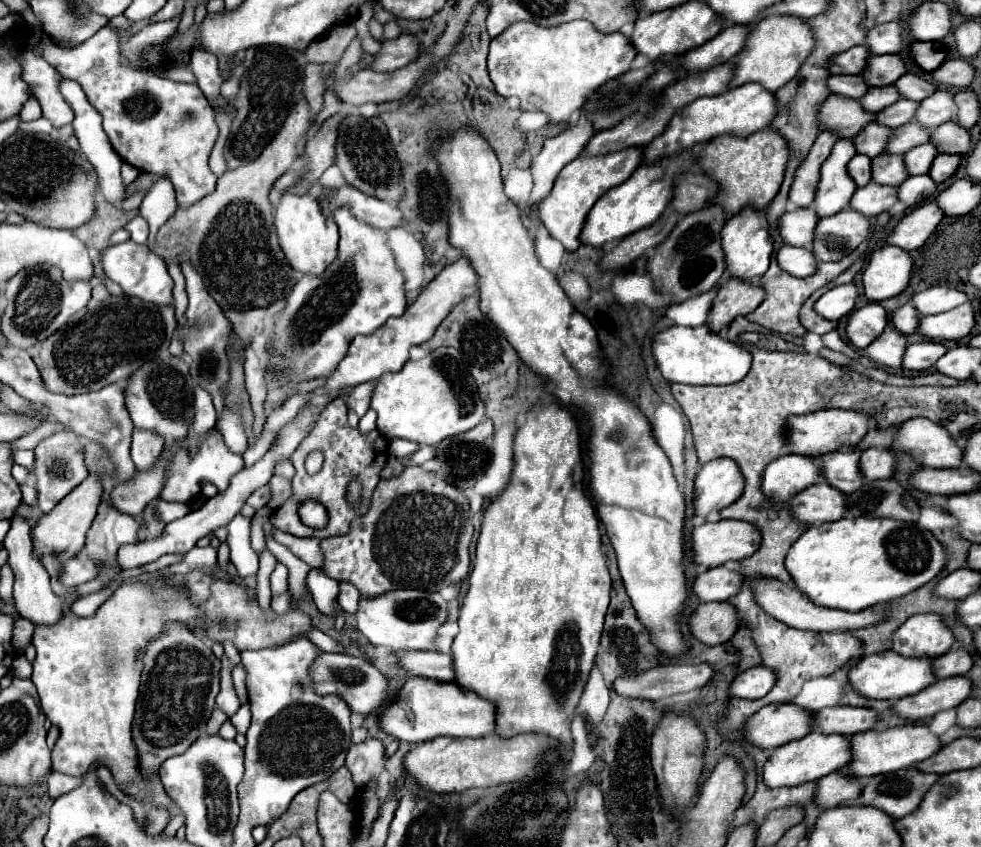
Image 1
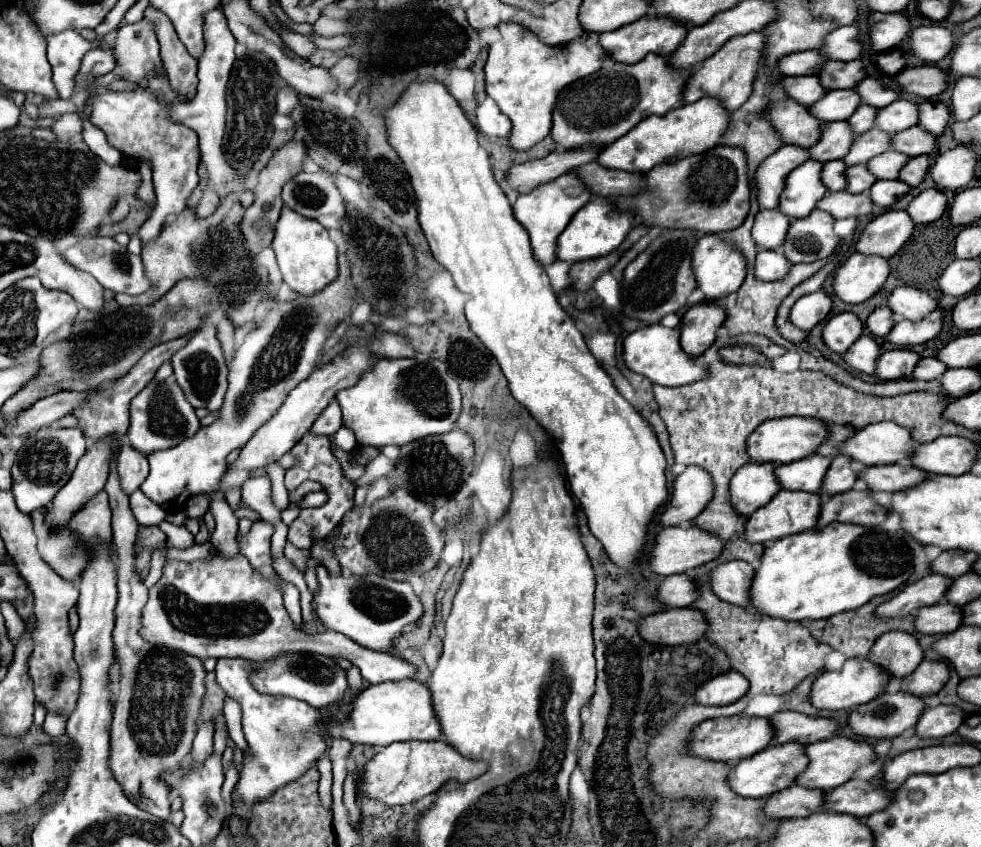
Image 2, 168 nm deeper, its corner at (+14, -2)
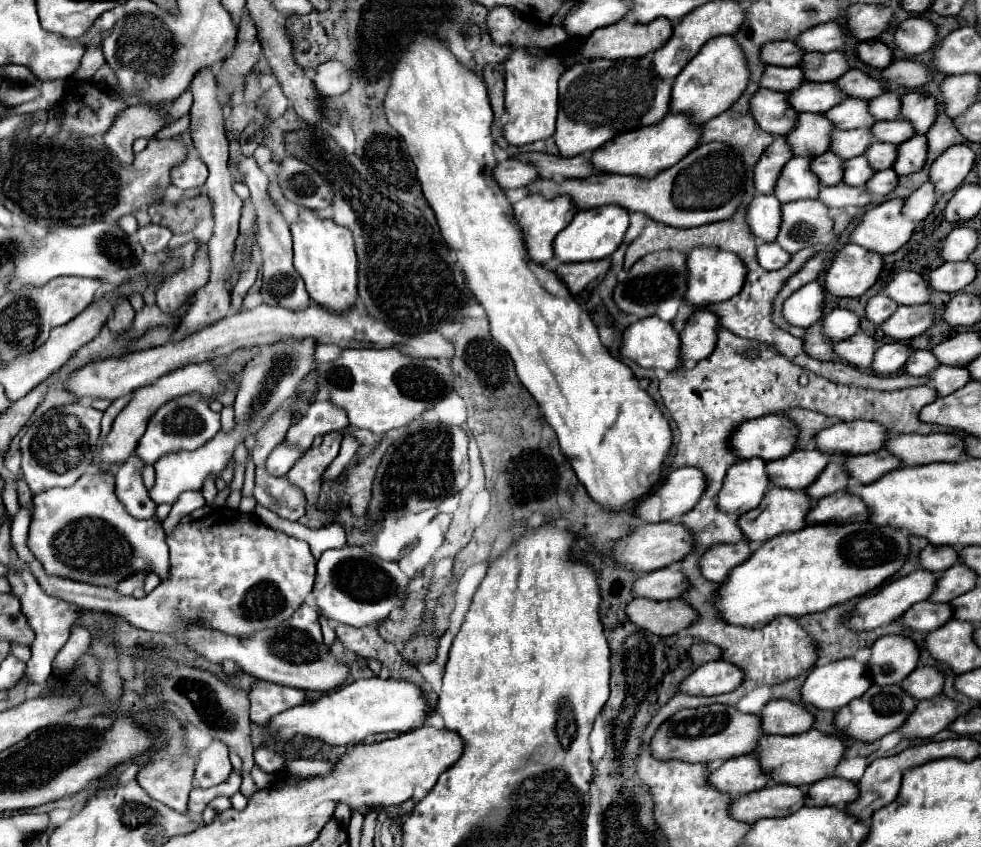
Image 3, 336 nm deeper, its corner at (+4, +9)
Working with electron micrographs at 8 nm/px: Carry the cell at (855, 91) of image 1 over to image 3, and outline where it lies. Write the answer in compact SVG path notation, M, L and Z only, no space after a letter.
M766 66L760 86L768 90L778 90L778 92L790 92L790 90L796 90L802 82L804 82L804 74L802 70L798 70L798 66L792 66L792 68Z

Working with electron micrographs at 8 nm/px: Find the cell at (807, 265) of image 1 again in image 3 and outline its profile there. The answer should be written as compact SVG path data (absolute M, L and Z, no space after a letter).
M762 242L756 250L758 264L762 264L766 270L778 270L788 264L790 254L778 246L778 242Z

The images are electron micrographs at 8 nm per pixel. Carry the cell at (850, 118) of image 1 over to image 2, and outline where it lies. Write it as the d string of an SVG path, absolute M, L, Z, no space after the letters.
M792 99L772 105L770 123L776 127L784 143L812 147L818 143L822 133L822 121L812 117L806 105L800 105Z

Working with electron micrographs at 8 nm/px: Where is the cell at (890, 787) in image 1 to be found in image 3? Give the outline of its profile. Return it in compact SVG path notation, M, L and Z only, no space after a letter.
M830 776L830 778L824 778L822 782L814 782L806 790L806 804L842 808L844 804L856 800L856 796L858 796L858 788L854 782Z

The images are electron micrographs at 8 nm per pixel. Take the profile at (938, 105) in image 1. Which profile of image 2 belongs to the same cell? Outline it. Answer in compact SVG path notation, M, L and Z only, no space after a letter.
M898 99L894 103L890 103L888 107L882 107L876 115L876 125L878 129L894 135L900 133L904 129L910 129L916 125L916 117L918 117L918 103L914 101L906 101L906 99Z

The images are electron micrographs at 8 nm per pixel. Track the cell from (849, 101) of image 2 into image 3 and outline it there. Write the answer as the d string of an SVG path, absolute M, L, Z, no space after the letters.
M804 82L802 88L790 92L790 106L798 112L826 112L832 106L840 104L844 94L834 82Z

